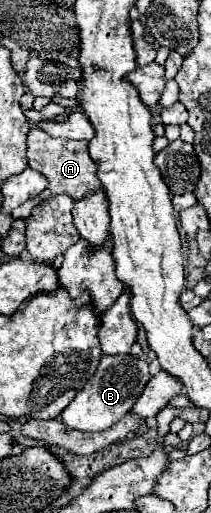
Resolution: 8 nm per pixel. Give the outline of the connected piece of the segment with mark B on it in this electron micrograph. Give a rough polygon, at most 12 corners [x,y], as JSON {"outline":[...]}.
{"outline":[[102,356],[60,414],[82,432],[124,418],[150,380],[138,356]]}

